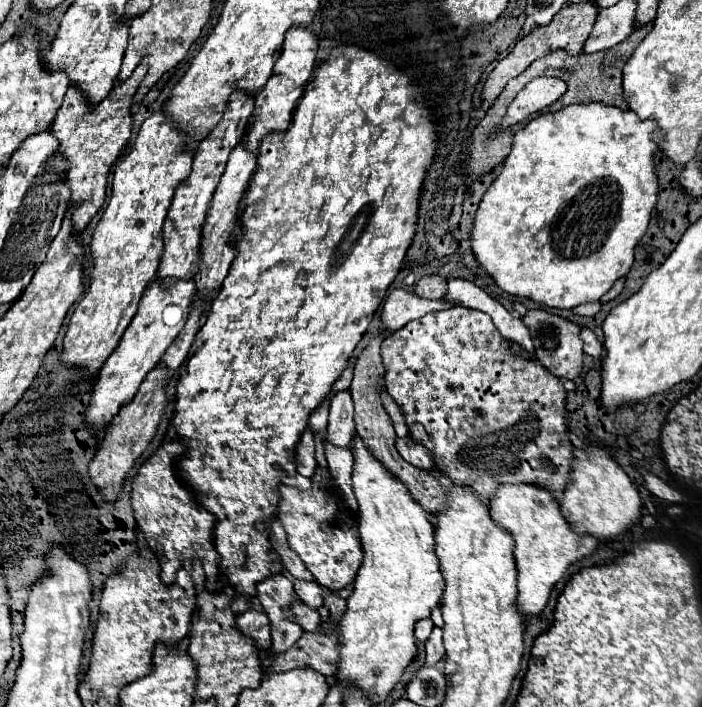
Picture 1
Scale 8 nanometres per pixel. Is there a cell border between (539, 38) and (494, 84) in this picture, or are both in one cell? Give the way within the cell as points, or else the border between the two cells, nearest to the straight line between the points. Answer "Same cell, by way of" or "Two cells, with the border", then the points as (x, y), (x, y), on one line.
Same cell, by way of (532, 56)

